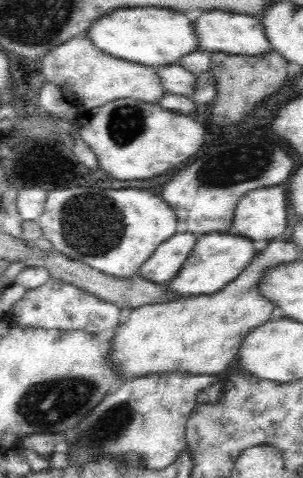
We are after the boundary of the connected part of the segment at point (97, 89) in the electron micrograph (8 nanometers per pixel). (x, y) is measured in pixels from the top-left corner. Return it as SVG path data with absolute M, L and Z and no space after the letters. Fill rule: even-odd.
M89 34L67 40L42 57L42 74L62 90L63 97L82 110L92 111L113 100L132 98L157 104L164 94L157 67L117 59L91 42Z

